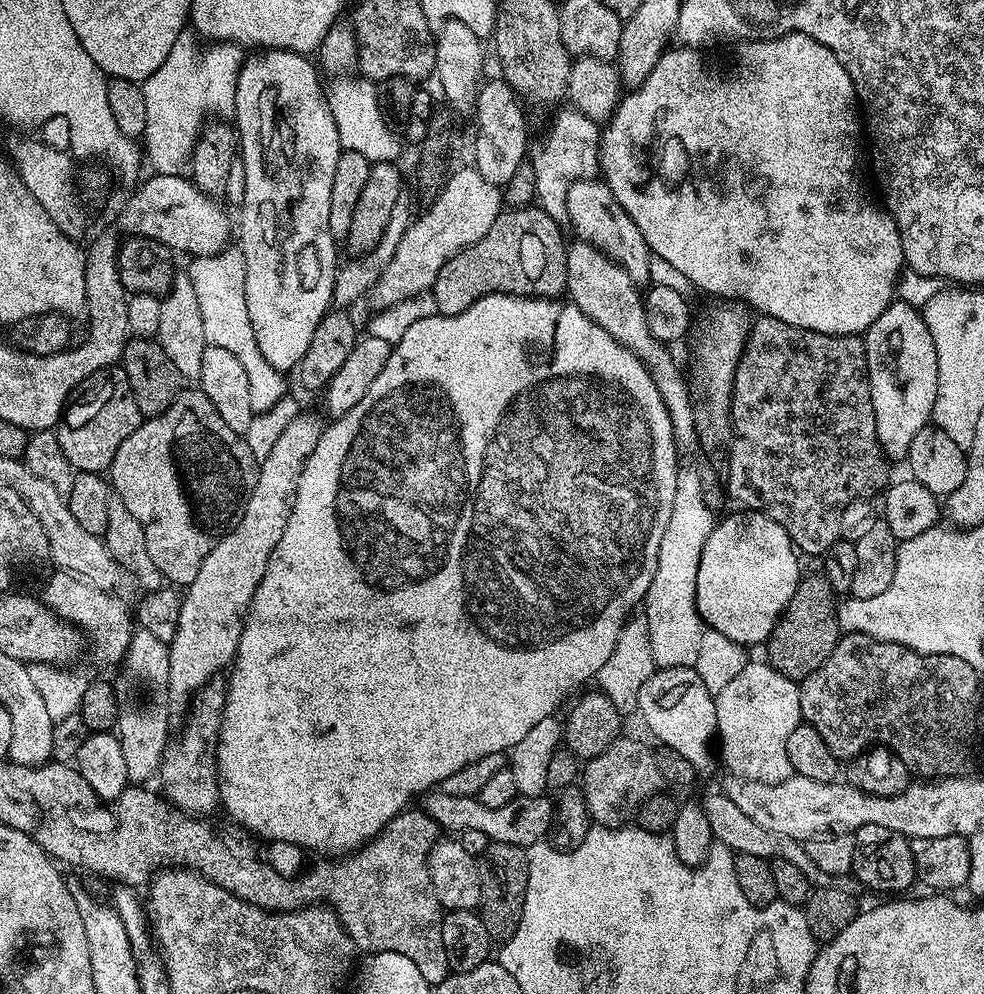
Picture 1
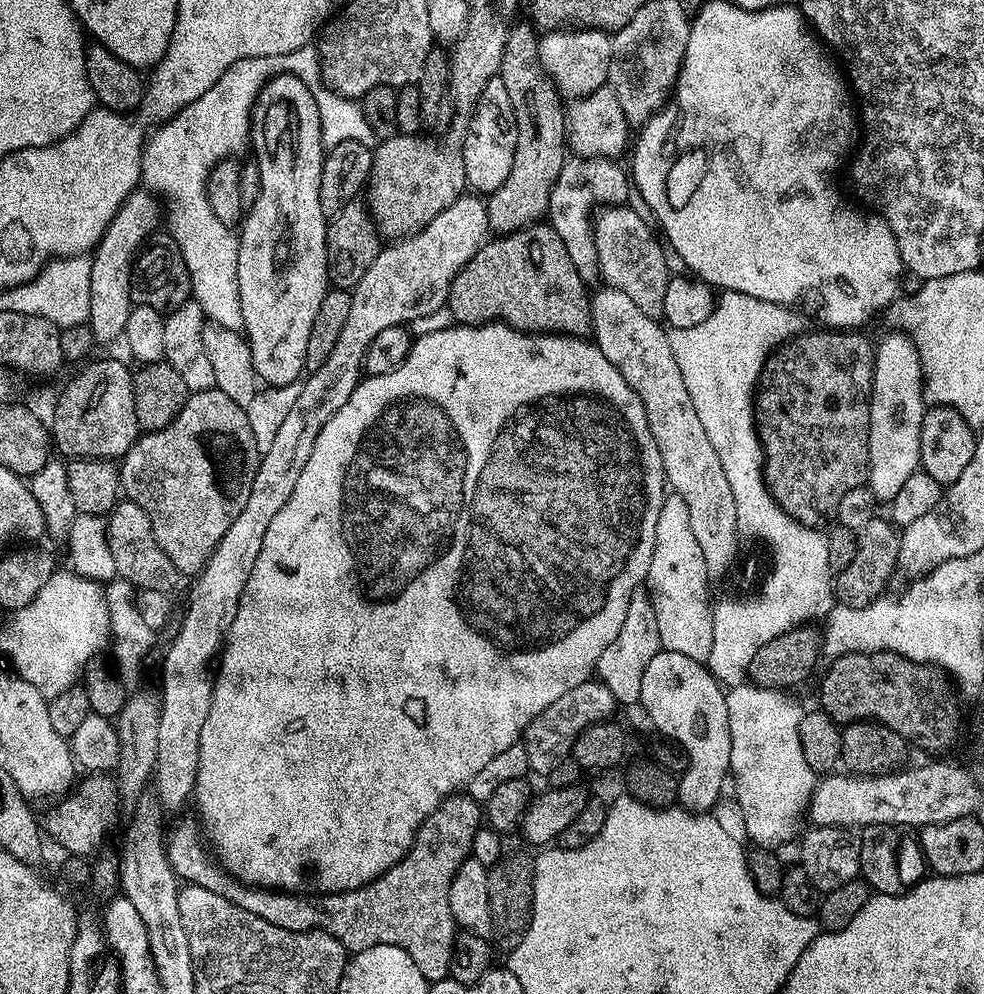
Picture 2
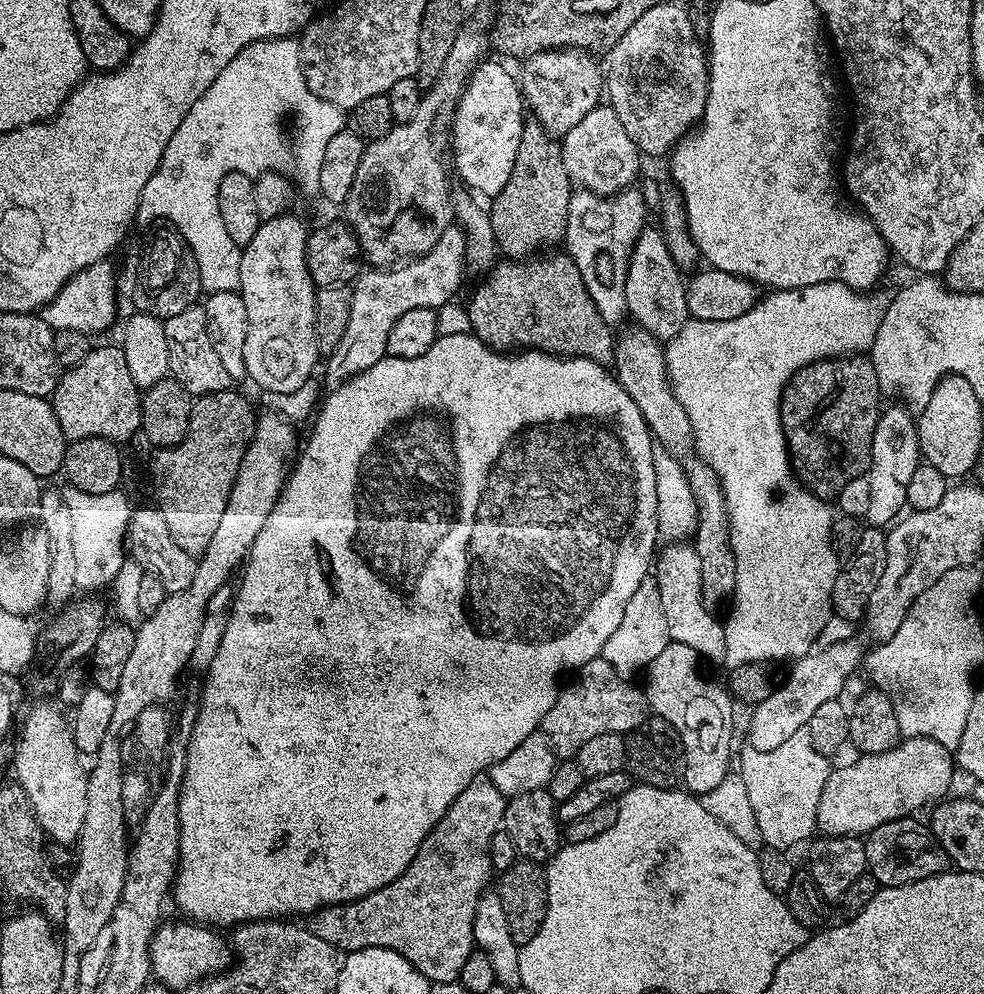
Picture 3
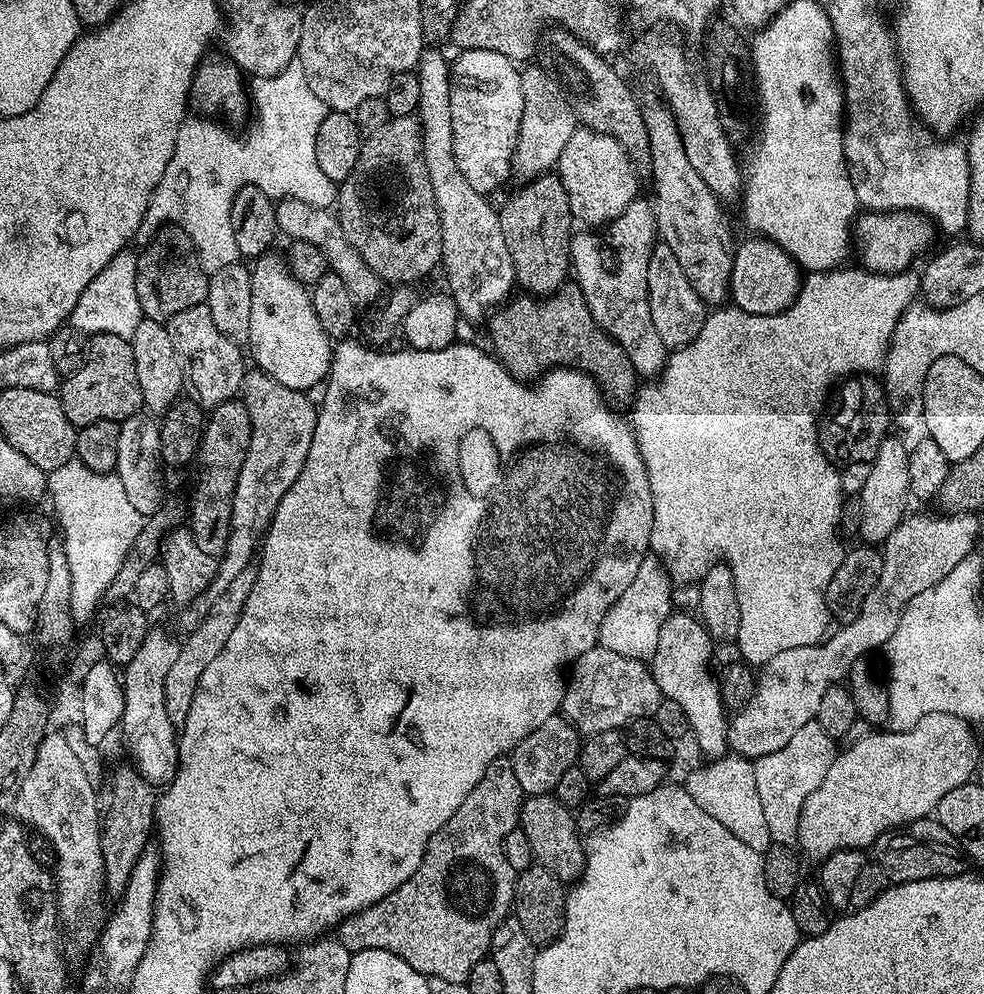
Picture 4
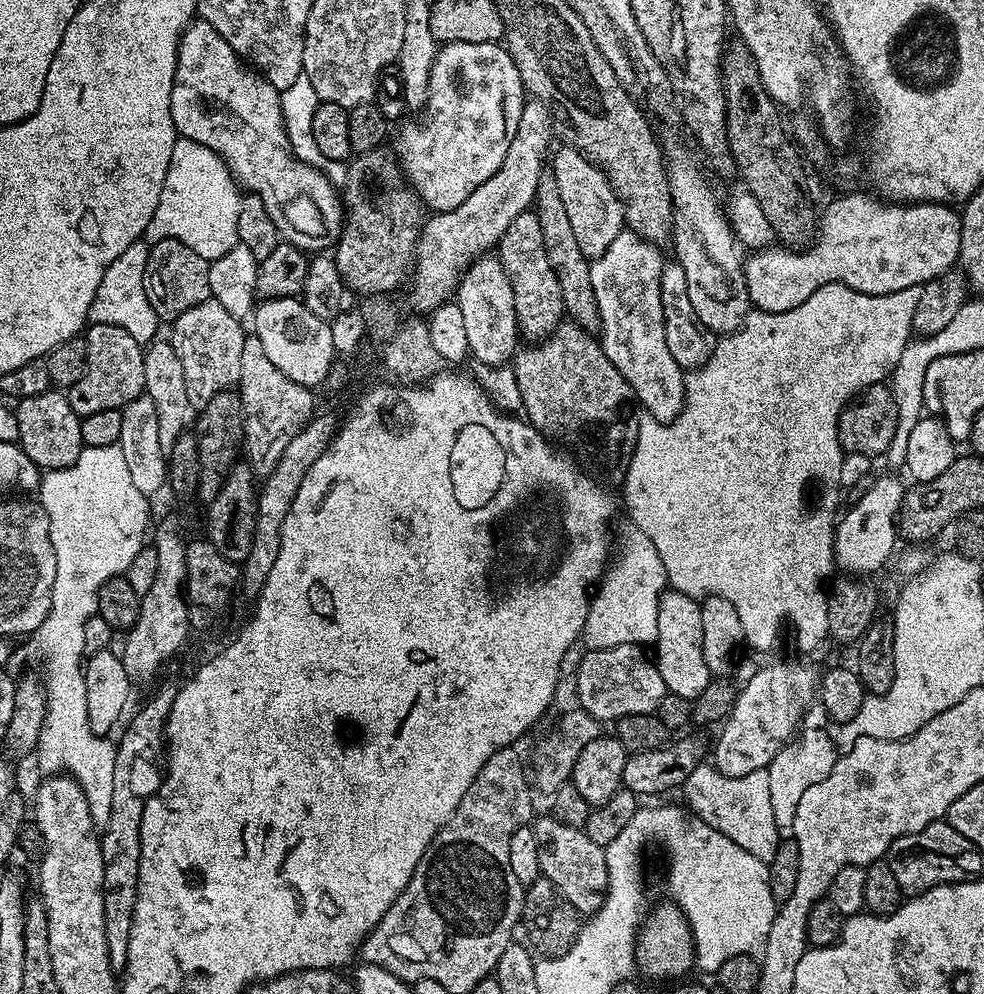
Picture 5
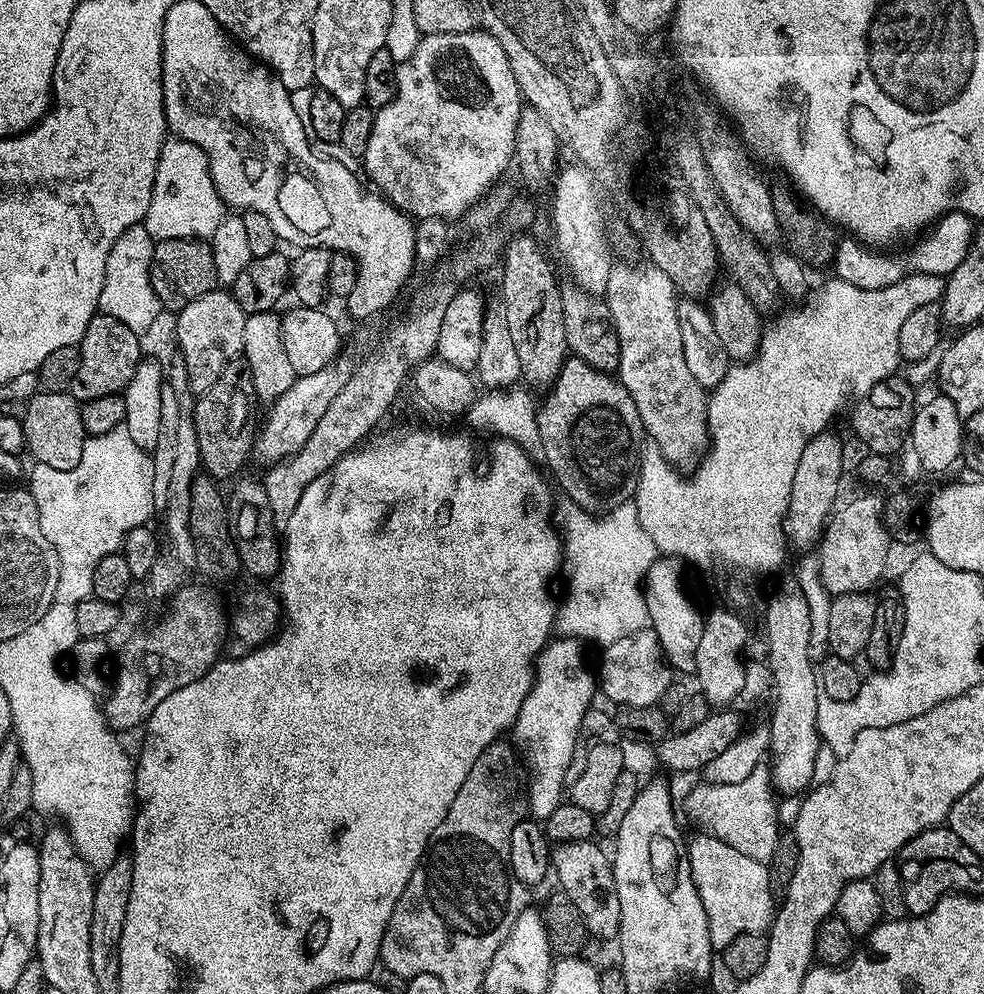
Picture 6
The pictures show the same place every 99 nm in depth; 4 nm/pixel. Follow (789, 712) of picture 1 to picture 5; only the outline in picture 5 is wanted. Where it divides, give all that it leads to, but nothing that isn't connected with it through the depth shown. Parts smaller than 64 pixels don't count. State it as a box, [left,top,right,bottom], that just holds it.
[768,727,840,834]

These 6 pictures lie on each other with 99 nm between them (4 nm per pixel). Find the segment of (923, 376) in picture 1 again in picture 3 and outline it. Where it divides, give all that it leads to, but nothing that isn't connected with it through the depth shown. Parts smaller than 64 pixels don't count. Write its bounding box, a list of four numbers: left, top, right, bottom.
[866,407,922,526]

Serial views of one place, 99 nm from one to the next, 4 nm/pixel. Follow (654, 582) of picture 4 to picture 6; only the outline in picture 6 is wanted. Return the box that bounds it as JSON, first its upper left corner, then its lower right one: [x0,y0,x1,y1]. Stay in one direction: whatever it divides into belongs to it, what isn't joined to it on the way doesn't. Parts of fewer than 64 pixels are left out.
[557,498,658,646]

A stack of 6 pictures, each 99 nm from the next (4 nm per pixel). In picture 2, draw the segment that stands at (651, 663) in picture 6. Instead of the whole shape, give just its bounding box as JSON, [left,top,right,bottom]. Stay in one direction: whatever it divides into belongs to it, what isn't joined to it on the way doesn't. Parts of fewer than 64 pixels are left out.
[522,678,617,778]

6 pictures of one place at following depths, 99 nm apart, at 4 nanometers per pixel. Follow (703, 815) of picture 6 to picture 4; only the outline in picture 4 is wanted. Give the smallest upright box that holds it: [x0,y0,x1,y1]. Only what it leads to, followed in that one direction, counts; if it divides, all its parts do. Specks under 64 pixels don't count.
[686,754,773,854]

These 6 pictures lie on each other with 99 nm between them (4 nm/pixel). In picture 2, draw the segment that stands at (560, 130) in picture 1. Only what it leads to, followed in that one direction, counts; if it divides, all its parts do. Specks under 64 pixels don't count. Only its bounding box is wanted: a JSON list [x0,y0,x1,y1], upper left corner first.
[546,155,630,282]

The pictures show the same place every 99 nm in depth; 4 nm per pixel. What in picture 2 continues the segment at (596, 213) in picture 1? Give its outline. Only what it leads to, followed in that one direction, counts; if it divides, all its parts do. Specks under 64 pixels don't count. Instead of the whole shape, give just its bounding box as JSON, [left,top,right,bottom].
[592,206,670,318]

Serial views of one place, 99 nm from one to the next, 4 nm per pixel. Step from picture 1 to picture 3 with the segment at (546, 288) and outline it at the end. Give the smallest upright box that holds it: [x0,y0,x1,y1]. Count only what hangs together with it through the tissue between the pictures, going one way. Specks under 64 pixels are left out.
[467,254,617,365]

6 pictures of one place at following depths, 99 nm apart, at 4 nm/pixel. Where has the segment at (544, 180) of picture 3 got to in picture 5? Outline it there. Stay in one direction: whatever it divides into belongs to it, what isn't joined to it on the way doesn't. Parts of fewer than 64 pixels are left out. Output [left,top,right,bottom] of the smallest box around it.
[498,211,566,342]

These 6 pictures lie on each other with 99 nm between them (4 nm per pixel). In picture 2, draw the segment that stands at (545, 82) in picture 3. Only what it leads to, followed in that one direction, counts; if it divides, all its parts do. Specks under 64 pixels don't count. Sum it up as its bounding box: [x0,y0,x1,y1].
[539,26,613,98]

